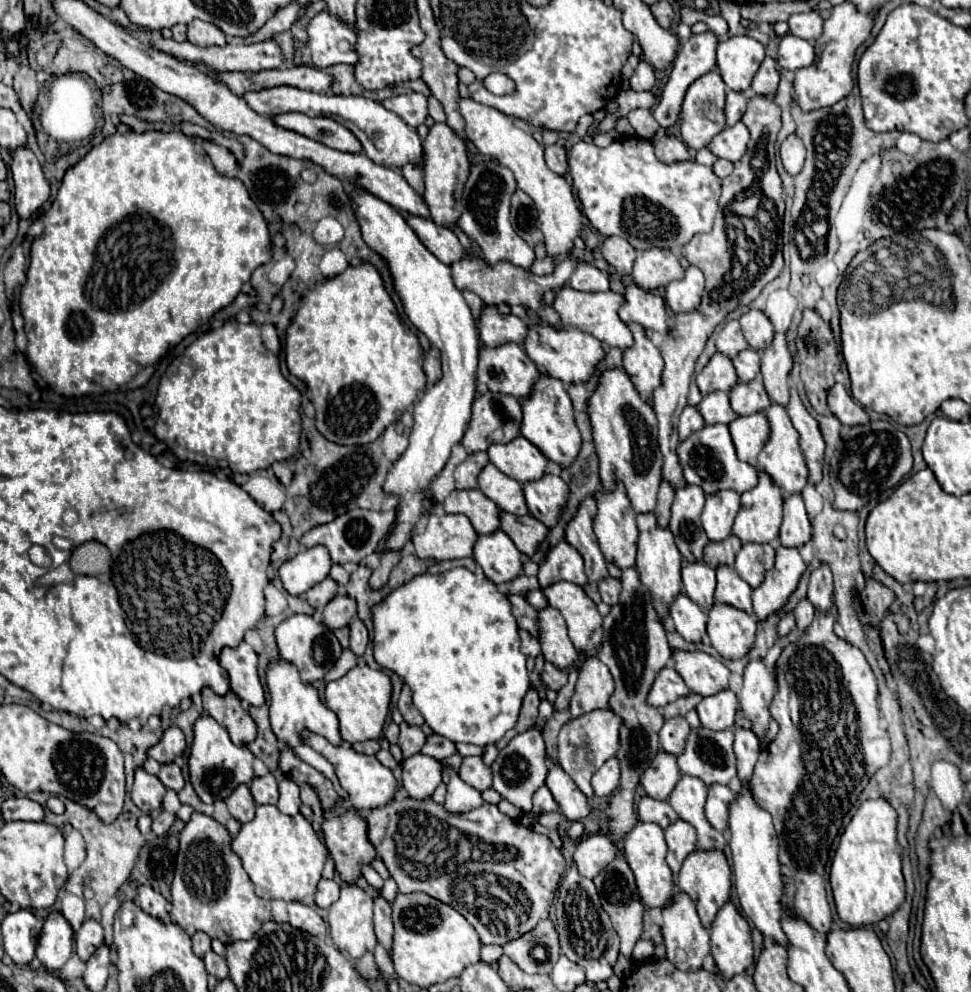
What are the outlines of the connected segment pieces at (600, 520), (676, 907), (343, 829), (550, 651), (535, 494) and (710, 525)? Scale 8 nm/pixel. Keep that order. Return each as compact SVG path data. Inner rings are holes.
M617 483L615 491L601 491L597 495L597 517L595 517L595 535L599 539L603 557L617 565L619 569L629 569L635 565L635 555L637 555L637 539L639 539L639 529L637 529L637 513L631 507L631 501L627 497L627 491L623 491L623 485Z
M677 893L673 903L663 909L663 939L667 947L667 959L681 971L699 971L703 967L703 959L709 955L709 931L703 929L699 915L695 911L695 903L685 893Z
M329 809L323 821L325 845L343 881L355 881L363 863L375 859L375 847L367 839L367 823L355 809Z
M547 607L539 611L539 629L541 629L541 647L547 661L551 661L555 667L559 667L565 673L571 673L577 667L579 653L575 651L569 635L567 635L567 623L561 617L561 613L553 607Z
M547 473L543 479L527 483L523 491L531 515L547 527L555 527L567 505L569 485L561 477Z
M719 491L719 495L707 495L701 521L709 541L723 541L731 535L731 527L739 509L739 493L735 491Z

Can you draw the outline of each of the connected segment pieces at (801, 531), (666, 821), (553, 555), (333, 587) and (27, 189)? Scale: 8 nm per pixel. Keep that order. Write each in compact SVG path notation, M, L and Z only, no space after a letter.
M785 495L783 499L783 525L779 541L783 547L801 547L811 541L811 523L801 495Z
M643 797L639 801L639 819L645 823L657 823L661 829L667 829L671 823L677 821L677 813L667 801Z
M561 541L557 547L549 551L545 563L541 563L539 567L537 579L541 589L557 581L569 581L581 587L587 583L587 577L583 571L583 559L567 541Z
M327 577L307 591L307 601L315 609L323 609L335 595L337 595L337 583L331 577Z
M29 147L13 153L11 173L15 181L15 211L21 219L29 219L49 199L49 183Z

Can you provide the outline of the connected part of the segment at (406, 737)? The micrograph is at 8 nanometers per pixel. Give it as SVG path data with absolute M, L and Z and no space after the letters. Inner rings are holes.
M401 723L401 737L399 737L399 747L403 751L401 763L405 759L409 759L411 755L419 753L421 747L425 745L425 741L427 741L427 735L419 727L409 727L407 723Z

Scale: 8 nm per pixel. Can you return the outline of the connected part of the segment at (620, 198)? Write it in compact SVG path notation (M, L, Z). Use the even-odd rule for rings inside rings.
M621 137L605 149L581 141L569 153L569 173L591 227L603 237L625 237L639 251L651 247L677 251L693 235L707 233L713 227L721 195L721 179L713 173L713 167L697 161L663 163L655 157L647 139Z

